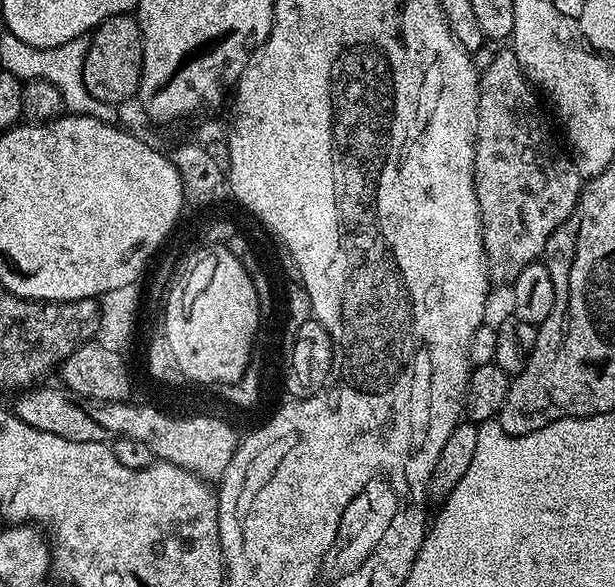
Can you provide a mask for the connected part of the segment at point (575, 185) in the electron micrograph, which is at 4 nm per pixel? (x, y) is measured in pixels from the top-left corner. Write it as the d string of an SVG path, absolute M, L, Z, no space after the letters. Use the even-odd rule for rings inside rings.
M513 49L498 50L494 55L492 64L488 64L486 70L481 71L478 79L478 120L474 131L474 187L476 188L476 200L478 201L478 211L482 214L482 247L486 250L488 259L488 269L491 279L495 283L506 282L513 283L520 271L528 264L537 262L546 253L546 245L552 236L552 232L556 228L560 228L560 224L564 224L564 220L568 220L568 216L572 212L572 208L576 204L576 200L580 196L584 185L584 179L578 170L574 167L573 161L569 157L567 159L558 151L558 146L554 143L554 138L550 135L550 130L546 127L546 118L542 115L542 110L538 107L539 95L536 93L535 87L532 85L526 73L522 71L518 65Z

